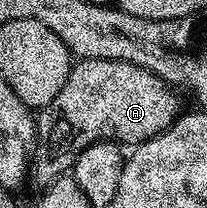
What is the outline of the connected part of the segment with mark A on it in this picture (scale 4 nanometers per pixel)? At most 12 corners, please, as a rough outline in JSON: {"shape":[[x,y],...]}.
{"shape":[[80,58],[37,114],[46,188],[89,144],[138,144],[181,113],[137,64]]}

